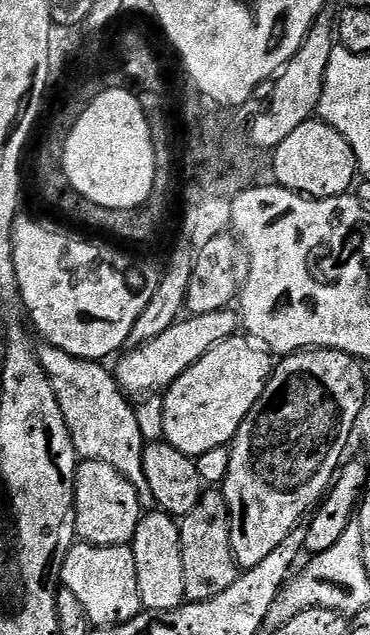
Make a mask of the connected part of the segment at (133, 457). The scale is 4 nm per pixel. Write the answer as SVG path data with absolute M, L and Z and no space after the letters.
M41 345L35 352L47 381L51 383L51 389L55 391L63 421L67 421L67 429L78 456L82 460L90 459L111 465L111 469L118 471L136 489L142 508L152 508L154 502L151 489L143 477L143 453L147 441L143 433L139 433L134 404L117 384L114 372L110 368L108 371L104 362L76 359L58 347Z

